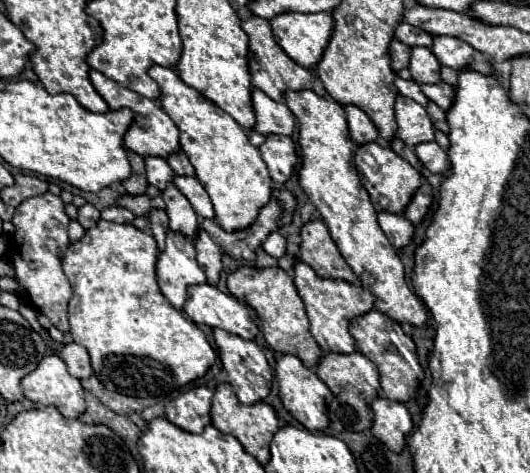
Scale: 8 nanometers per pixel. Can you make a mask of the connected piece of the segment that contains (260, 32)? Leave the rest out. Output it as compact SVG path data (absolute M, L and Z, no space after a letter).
M249 17L247 21L241 23L243 31L249 37L249 69L251 69L251 77L253 77L253 87L261 89L263 93L267 93L271 99L275 101L283 101L283 93L285 91L303 91L303 89L311 89L313 79L315 79L315 67L305 69L301 65L297 65L281 47L279 43L273 39L271 33L271 25L267 19L261 17Z

